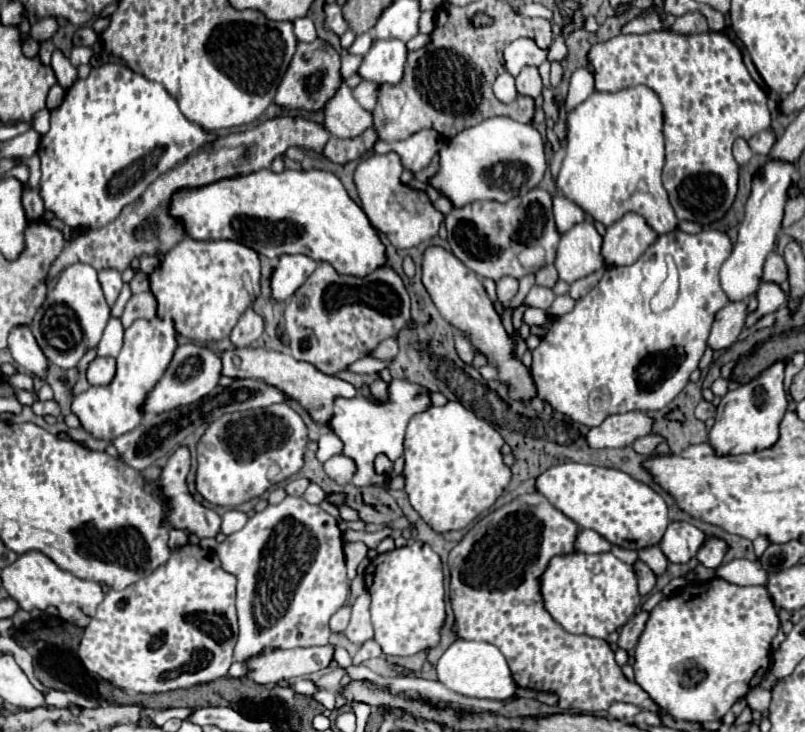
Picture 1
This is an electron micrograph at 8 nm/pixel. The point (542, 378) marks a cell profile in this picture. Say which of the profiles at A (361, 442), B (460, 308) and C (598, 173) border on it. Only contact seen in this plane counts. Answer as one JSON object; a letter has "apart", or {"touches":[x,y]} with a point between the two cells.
{"A":"apart","B":{"touches":[533,384]},"C":{"touches":[668,232]}}

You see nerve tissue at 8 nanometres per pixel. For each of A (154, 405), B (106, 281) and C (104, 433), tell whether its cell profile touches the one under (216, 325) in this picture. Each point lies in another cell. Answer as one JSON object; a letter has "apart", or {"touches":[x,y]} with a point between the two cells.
{"A":{"touches":[197,342]},"B":"apart","C":{"touches":[172,321]}}

